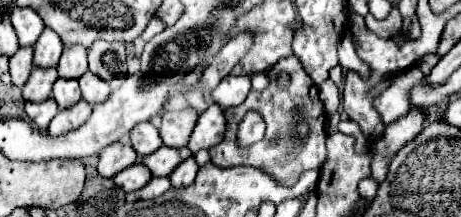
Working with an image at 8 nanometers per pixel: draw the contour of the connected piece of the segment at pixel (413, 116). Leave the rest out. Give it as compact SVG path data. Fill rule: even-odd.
M411 106L405 116L385 126L385 132L379 140L373 142L373 162L371 162L371 178L381 184L387 178L389 164L397 156L401 148L405 148L415 136L423 130L425 110L421 106Z

